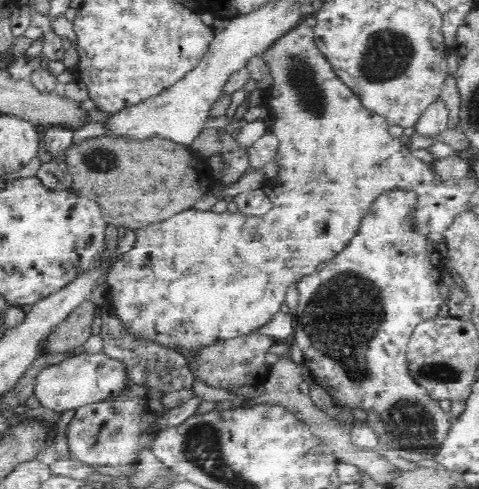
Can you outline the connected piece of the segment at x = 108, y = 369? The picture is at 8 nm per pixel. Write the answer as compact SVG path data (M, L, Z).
M105 353L73 355L41 369L35 377L33 395L45 409L52 409L61 414L69 409L76 410L89 403L105 401L123 389L129 387L130 379L125 374L125 365L121 361L107 357Z

